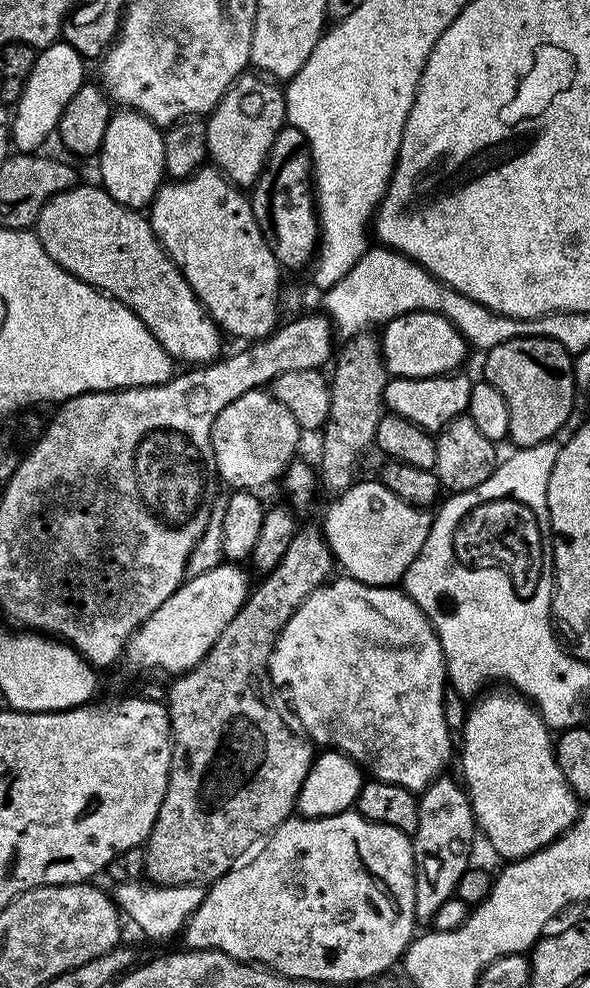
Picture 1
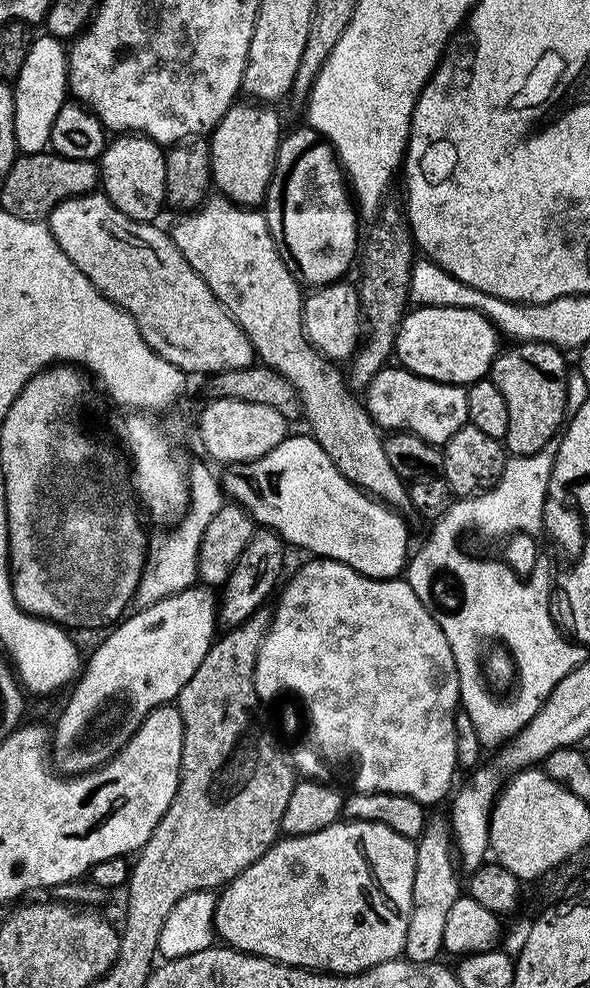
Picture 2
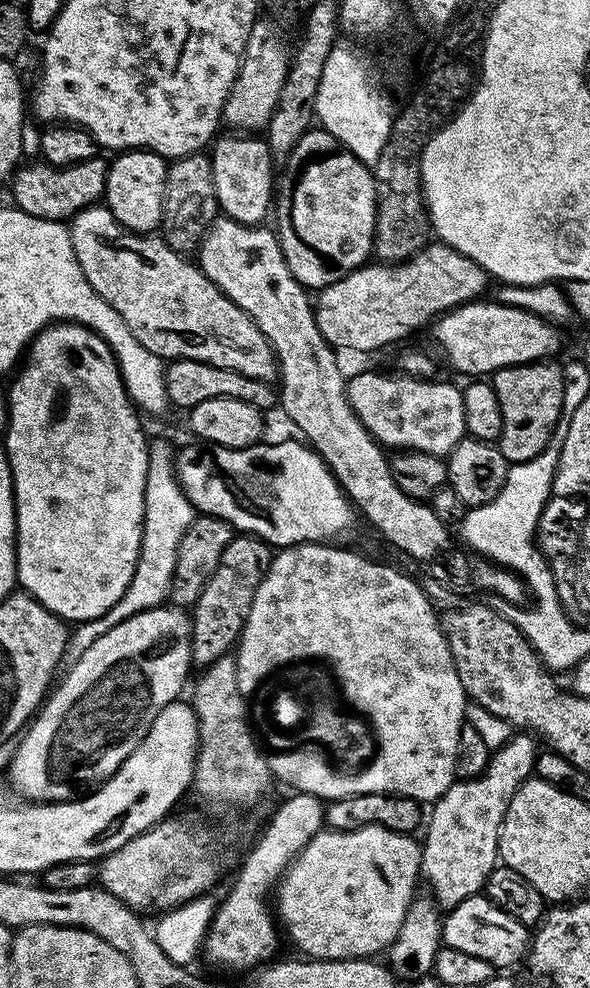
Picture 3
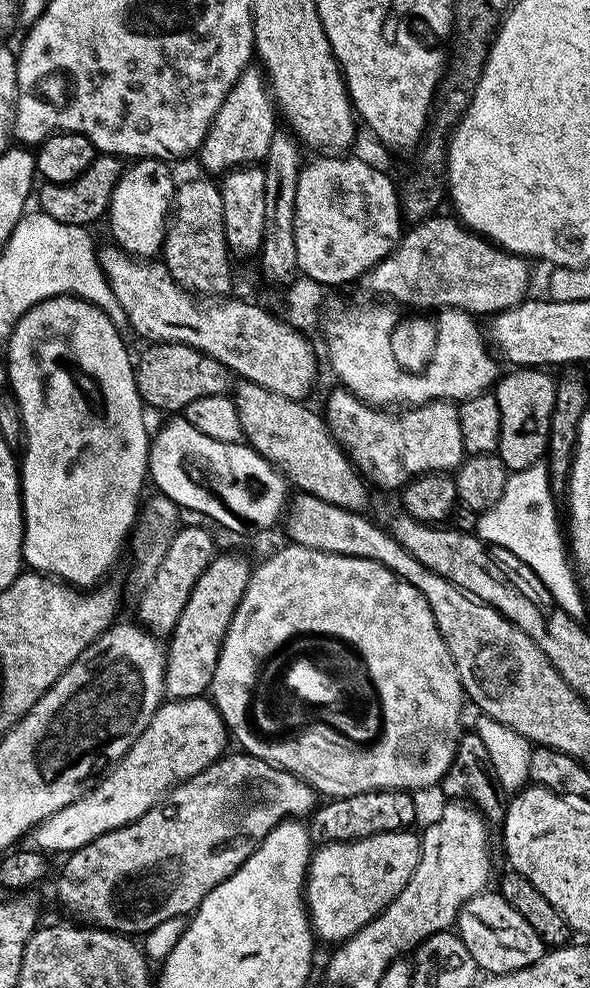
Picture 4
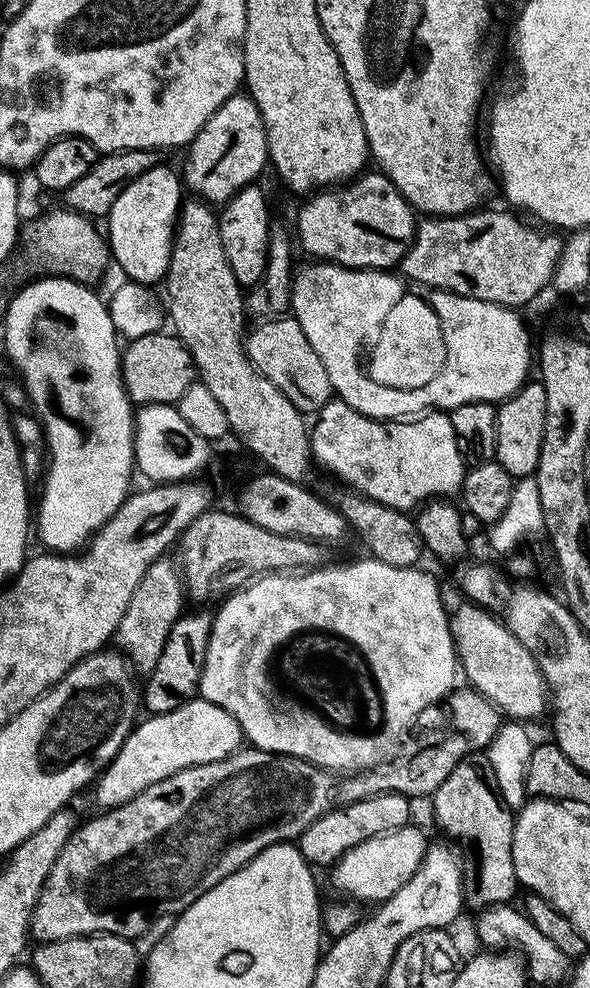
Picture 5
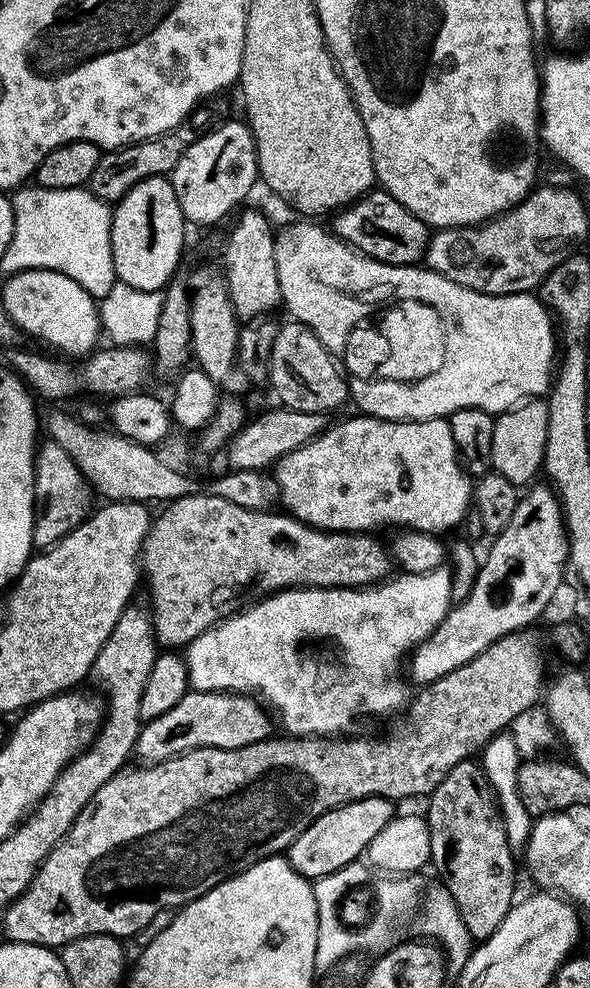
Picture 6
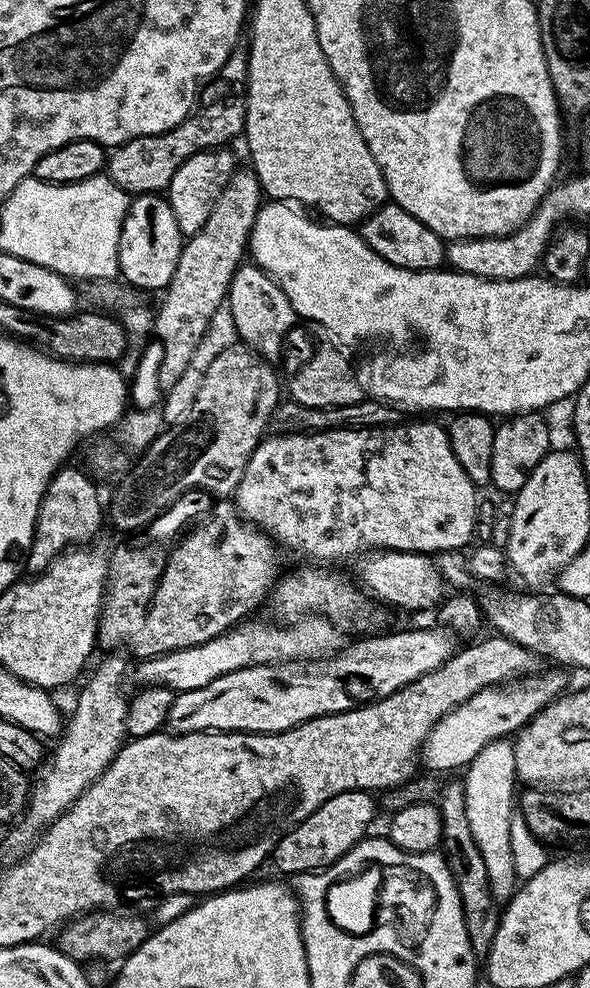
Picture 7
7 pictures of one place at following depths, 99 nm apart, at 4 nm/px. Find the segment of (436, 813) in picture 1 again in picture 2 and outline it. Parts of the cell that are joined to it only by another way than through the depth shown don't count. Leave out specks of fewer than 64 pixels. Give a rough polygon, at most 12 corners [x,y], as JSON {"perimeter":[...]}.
{"perimeter":[[449,825],[415,841],[403,959],[431,964],[462,876]]}

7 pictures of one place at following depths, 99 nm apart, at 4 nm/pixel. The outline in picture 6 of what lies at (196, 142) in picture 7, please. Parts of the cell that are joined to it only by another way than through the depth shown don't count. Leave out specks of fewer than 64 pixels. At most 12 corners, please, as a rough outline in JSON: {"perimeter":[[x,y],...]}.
{"perimeter":[[215,110],[172,132],[105,151],[87,187],[121,200],[146,178],[171,174],[197,138],[194,121],[212,126]]}

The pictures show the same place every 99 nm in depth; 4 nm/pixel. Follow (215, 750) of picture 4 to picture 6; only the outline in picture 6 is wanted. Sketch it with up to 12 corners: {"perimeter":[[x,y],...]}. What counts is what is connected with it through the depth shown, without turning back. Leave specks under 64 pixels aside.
{"perimeter":[[189,690],[141,727],[135,755],[241,748],[273,735],[261,701]]}

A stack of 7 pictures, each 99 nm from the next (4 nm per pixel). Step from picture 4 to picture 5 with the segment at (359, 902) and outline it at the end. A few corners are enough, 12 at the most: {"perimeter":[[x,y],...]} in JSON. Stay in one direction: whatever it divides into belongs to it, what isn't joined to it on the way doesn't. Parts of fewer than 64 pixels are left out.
{"perimeter":[[415,826],[384,832],[334,865],[349,901],[379,905],[424,862]]}

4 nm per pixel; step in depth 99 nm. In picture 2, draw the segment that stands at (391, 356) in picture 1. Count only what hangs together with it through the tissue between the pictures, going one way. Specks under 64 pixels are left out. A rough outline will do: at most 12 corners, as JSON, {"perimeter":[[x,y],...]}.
{"perimeter":[[416,306],[396,329],[399,367],[476,384],[502,351],[473,308]]}

